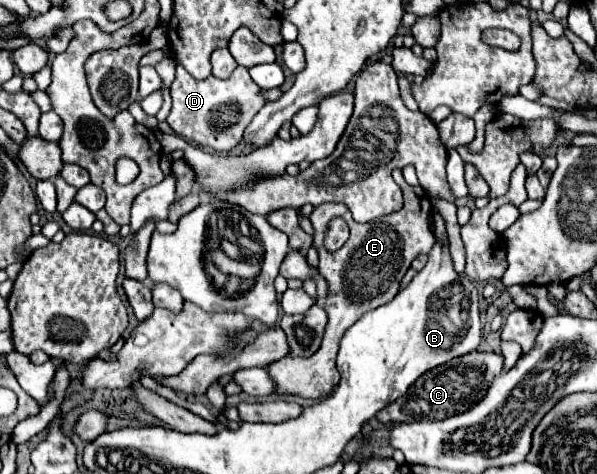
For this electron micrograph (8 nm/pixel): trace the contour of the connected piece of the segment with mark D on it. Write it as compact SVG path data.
M176 64L176 78L172 82L172 110L166 122L178 136L194 140L194 144L202 148L230 152L242 140L246 126L264 104L266 100L260 96L260 88L254 84L246 68L236 68L226 80L216 76L194 80L182 68L182 64Z

